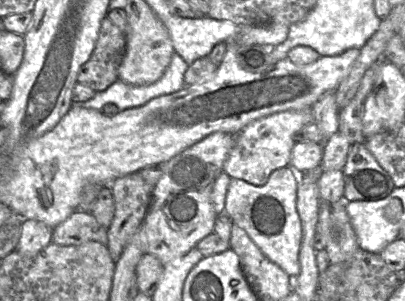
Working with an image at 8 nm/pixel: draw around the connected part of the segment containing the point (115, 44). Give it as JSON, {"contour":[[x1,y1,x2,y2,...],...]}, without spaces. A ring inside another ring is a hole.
{"contour":[[106,16,95,48,78,72,77,82,96,92,106,90,118,78,118,69,126,52,126,35]]}

